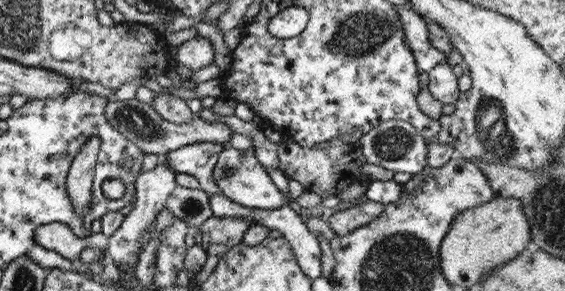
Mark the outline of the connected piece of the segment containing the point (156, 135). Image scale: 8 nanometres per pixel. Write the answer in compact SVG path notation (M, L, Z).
M135 98L123 101L108 101L103 112L105 112L105 118L107 118L109 125L115 128L129 142L135 144L144 154L164 155L178 147L205 141L219 143L219 145L223 145L223 148L230 147L229 139L231 139L232 129L223 122L203 120L197 116L197 113L191 116L189 122L176 124L165 120L163 116L159 116L155 112L152 106Z

